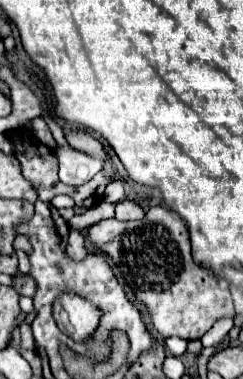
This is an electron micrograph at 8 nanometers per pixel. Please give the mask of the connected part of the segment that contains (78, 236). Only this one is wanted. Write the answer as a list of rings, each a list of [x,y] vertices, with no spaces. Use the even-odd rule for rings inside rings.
[[[72,229],[70,231],[70,243],[67,244],[66,254],[72,259],[84,259],[86,257],[86,237],[84,233],[78,229]]]

